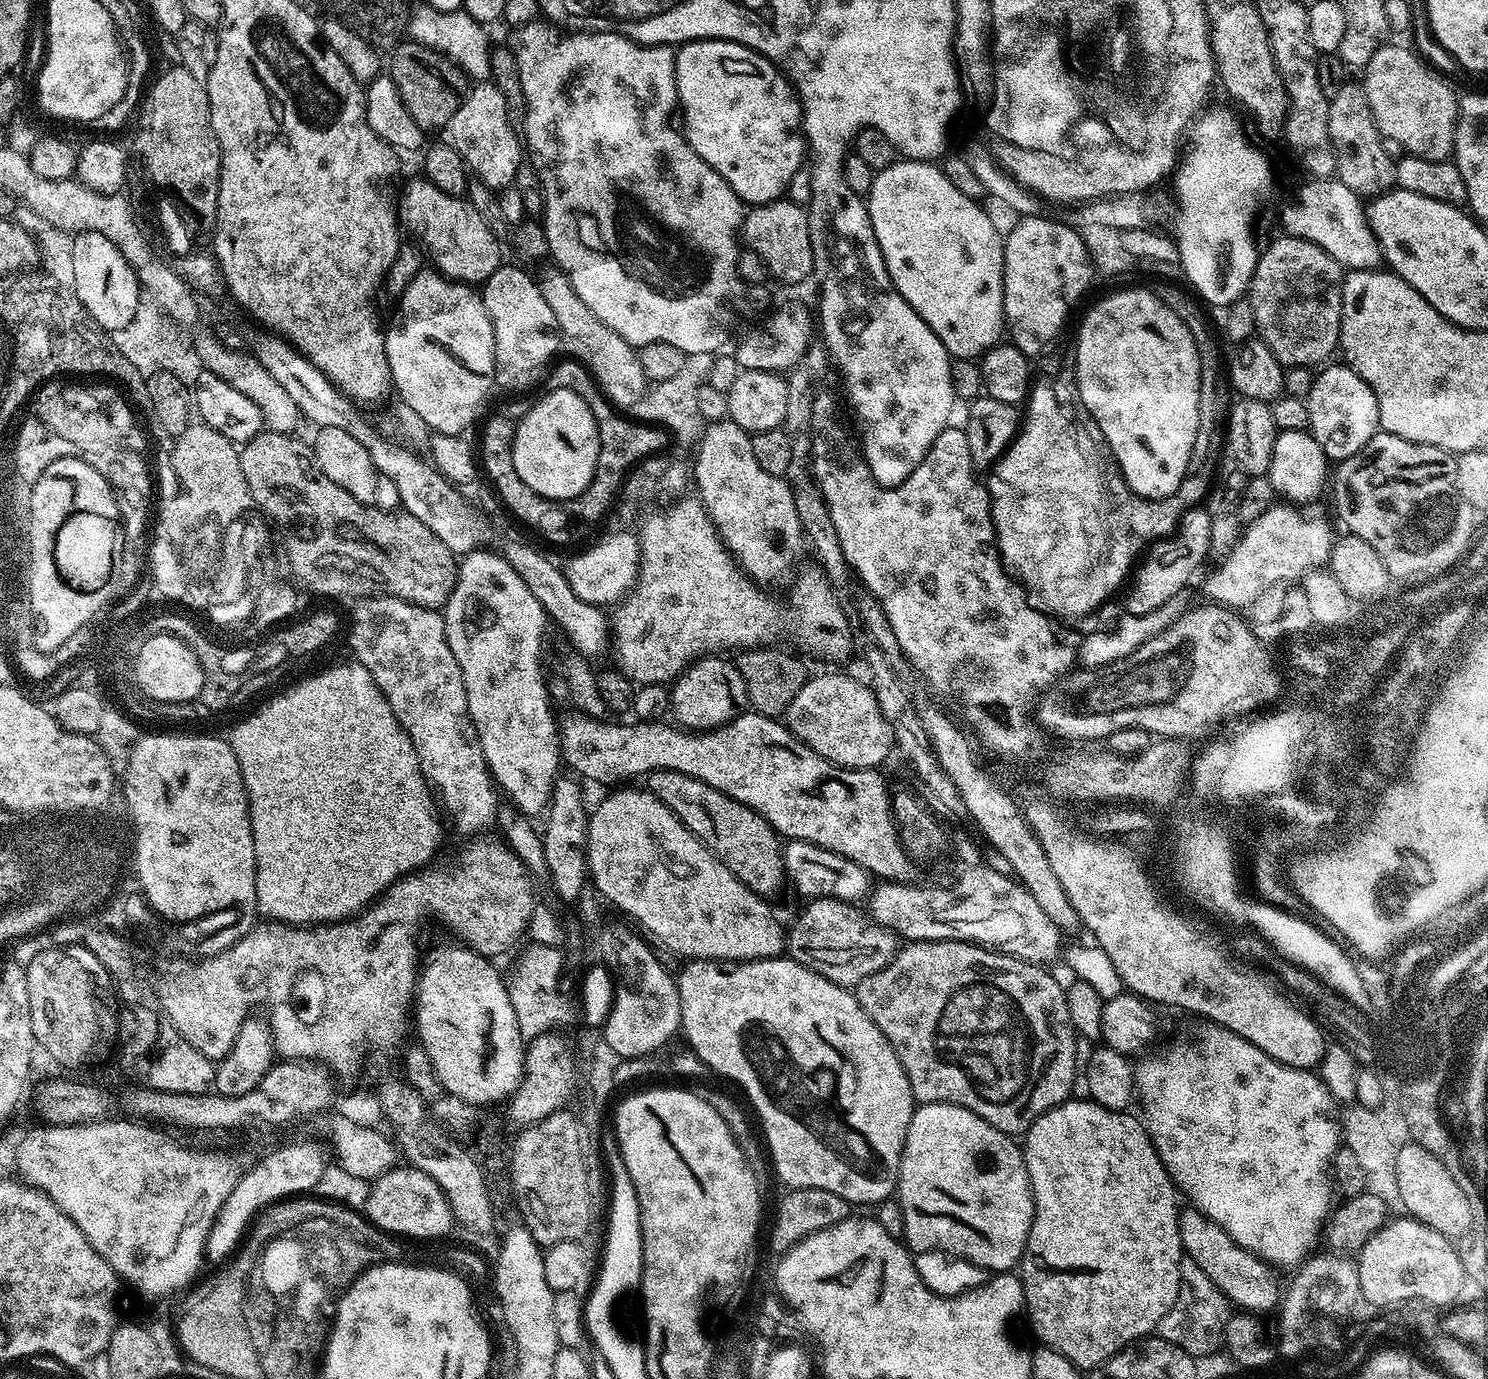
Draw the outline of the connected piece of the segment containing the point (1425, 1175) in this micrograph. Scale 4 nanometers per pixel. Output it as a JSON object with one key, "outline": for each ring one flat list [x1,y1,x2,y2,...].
{"outline":[[1417,1143,1401,1144,1397,1150,1396,1172,1399,1193,1411,1219,1422,1222,1430,1226,1430,1230,1438,1230,1438,1234,1449,1238,1459,1238,1466,1234,1466,1230,1470,1230,1470,1199,1466,1198,1465,1191,1454,1182,1453,1175,1446,1170,1441,1157]]}

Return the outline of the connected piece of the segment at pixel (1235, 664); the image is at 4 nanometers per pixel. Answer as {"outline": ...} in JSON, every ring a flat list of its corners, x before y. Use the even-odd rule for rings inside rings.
{"outline":[[1207,602,1201,608,1196,606,1189,607,1187,612,1178,617,1176,621,1170,626,1166,626,1166,630,1162,630,1161,634,1164,636,1172,636,1174,642,1176,638,1182,640,1190,638,1196,642,1198,648,1198,656,1200,656,1200,664,1194,670,1188,670,1184,674,1178,690,1170,696,1170,698,1162,698,1156,702,1148,702,1148,706,1138,706,1138,711,1135,716,1130,712,1122,712,1118,716,1102,716,1102,718,1092,718,1092,714,1086,718,1074,718,1074,726,1078,728,1078,738,1080,738,1080,730,1084,730,1084,738,1091,738,1103,741,1105,738,1112,735,1113,732,1121,731,1123,728,1138,727,1142,731,1148,732,1148,726,1156,726,1158,730,1152,731,1151,735,1156,738,1169,738,1171,736,1182,736,1188,734,1195,734,1203,732,1204,728,1212,725,1213,721,1227,716,1228,713,1238,712,1243,708,1249,708,1249,705,1256,704,1262,698,1272,696,1274,689,1276,689,1276,680,1272,677,1272,671,1269,669,1268,660,1265,660,1265,652,1261,652,1257,644,1253,643,1252,636,1245,632,1244,625,1238,623,1237,613,1229,610,1227,607,1221,606,1215,602]]}

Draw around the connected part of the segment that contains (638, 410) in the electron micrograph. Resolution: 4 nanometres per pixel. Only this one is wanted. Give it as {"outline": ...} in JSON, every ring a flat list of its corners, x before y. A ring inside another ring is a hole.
{"outline":[[709,353,687,355,682,369,678,370,674,377,666,379,665,382,652,384,638,403,630,405,629,413,643,423,665,427,670,434,671,432,674,434,678,447,688,451,695,449,704,429,704,421,698,411,698,406,695,405,694,394,696,386,706,382,711,364,712,359]]}

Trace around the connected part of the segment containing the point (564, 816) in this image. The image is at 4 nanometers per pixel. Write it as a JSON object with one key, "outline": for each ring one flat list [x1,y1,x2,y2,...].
{"outline":[[561,775,552,786,552,798,546,809,548,825,542,828,544,841,547,879,552,879,552,888,560,900,576,902,583,882,589,879,586,849,588,847,589,809,584,809,584,800,580,797,580,788,571,775]]}

